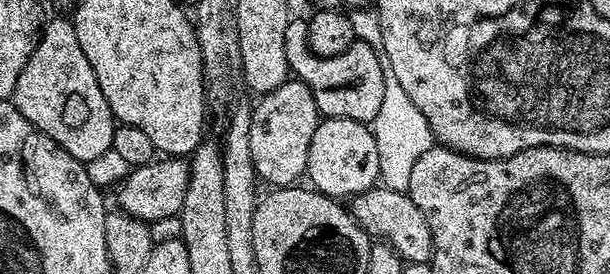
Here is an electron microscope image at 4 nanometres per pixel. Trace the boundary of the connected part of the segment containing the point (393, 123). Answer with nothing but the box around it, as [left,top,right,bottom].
[372,73,436,192]

